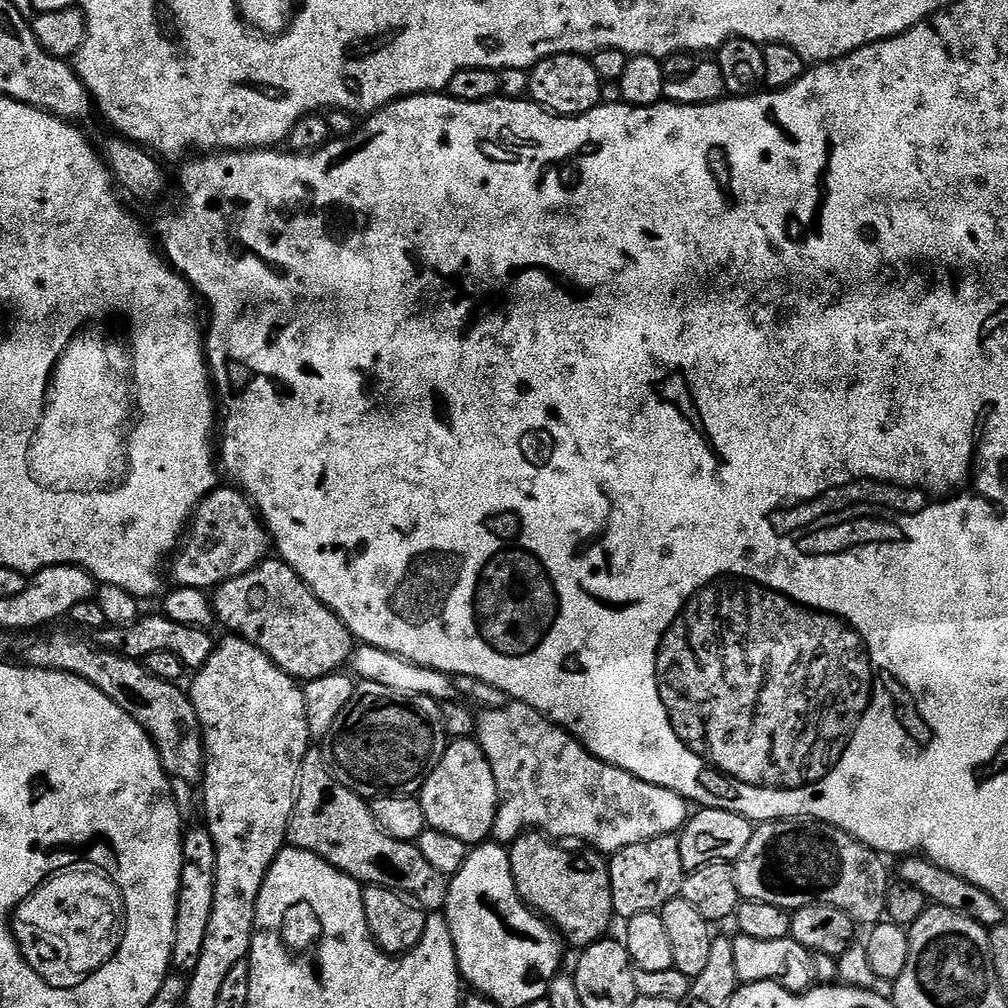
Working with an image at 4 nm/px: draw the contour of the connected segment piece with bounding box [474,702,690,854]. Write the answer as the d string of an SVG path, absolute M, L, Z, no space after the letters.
M509 702L501 708L485 707L481 712L475 717L474 736L492 763L494 782L498 786L496 821L491 835L495 843L508 846L523 832L535 830L560 842L579 842L601 854L611 854L650 838L679 833L687 824L690 804L683 796L599 760L576 737L559 728L538 710L519 702Z

